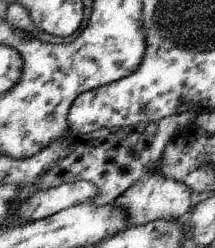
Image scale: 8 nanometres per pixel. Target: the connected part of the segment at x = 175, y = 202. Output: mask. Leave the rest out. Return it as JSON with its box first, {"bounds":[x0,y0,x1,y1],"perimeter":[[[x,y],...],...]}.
{"bounds":[112,173,192,226],"perimeter":[[[152,173],[149,177],[136,181],[112,202],[120,209],[128,209],[130,226],[143,225],[153,220],[172,220],[189,214],[192,205],[192,190],[184,183],[173,181],[160,174]]]}

